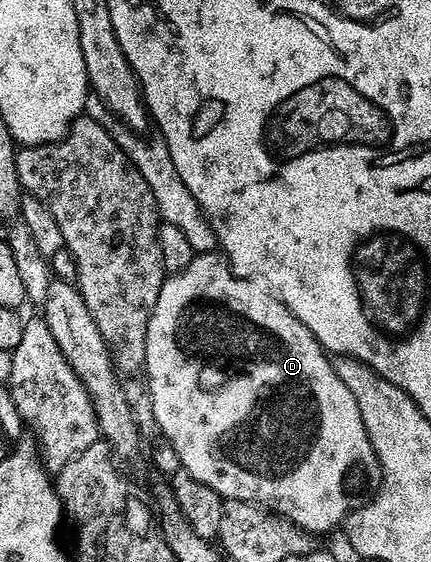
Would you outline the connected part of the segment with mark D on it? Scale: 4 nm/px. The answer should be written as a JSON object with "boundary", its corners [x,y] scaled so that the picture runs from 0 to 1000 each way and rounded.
{"boundary":[[[483,448],[455,452],[452,459],[427,480],[408,480],[381,493],[378,511],[364,527],[364,541],[346,562],[346,584],[336,605],[336,667],[341,665],[339,699],[355,712],[355,740],[369,756],[376,778],[401,790],[415,813],[415,827],[432,836],[448,854],[466,854],[466,861],[485,861],[494,875],[524,890],[589,893],[652,922],[668,922],[680,934],[712,945],[724,954],[759,950],[798,934],[805,916],[817,907],[835,907],[852,899],[856,888],[879,868],[889,854],[889,836],[879,831],[875,811],[865,804],[865,790],[847,769],[847,754],[838,747],[838,726],[828,726],[828,712],[819,712],[819,698],[791,683],[791,669],[782,669],[770,639],[761,635],[740,607],[671,555],[671,548],[631,520],[615,504],[596,495],[557,495],[534,473],[515,450]]]}

